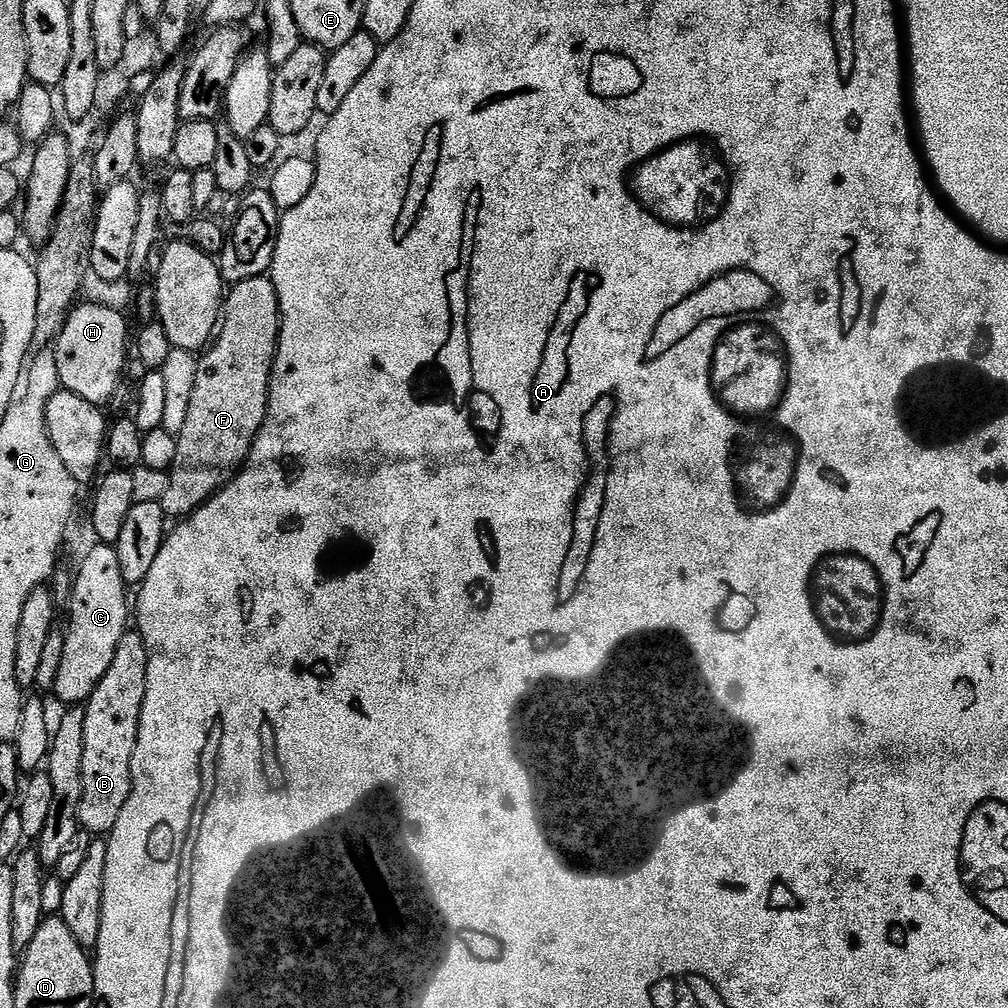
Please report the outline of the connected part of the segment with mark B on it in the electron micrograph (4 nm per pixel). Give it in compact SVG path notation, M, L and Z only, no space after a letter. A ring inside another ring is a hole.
M139 631L124 633L118 650L114 650L114 662L106 670L102 682L86 702L86 750L82 758L82 798L78 824L89 834L107 834L112 831L126 798L132 789L132 759L138 742L138 726L142 714L142 702L146 698L146 670L148 655L146 642Z

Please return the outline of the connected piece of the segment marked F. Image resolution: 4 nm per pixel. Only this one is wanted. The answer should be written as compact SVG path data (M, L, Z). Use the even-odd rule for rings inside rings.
M271 275L247 278L247 280L231 285L227 289L226 299L222 305L222 323L211 341L210 347L199 357L200 365L198 366L198 378L194 378L194 394L190 394L190 411L186 413L186 423L182 425L180 435L176 437L177 453L174 457L173 466L167 471L168 481L166 482L166 494L162 494L160 505L164 511L165 517L180 516L176 518L187 518L201 508L211 496L215 496L220 489L225 488L230 481L240 473L246 461L250 450L254 446L254 438L266 418L268 409L268 383L272 381L272 363L276 360L276 346L280 343L280 303L276 287L272 281Z

